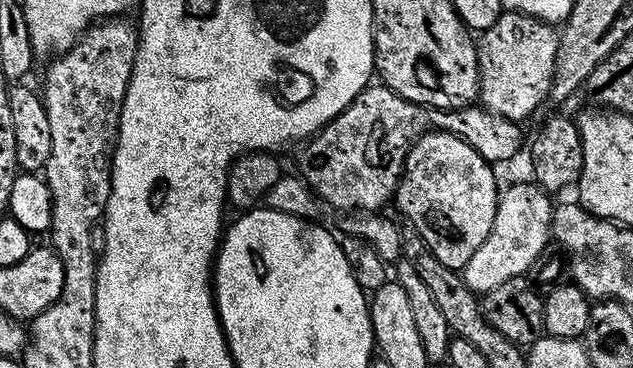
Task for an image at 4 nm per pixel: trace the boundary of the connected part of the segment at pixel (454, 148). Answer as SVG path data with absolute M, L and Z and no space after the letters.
M436 134L429 135L426 139L418 138L412 148L417 157L421 157L423 169L435 171L443 195L437 205L435 234L424 239L424 242L449 273L461 273L480 247L493 235L496 225L496 217L493 216L494 179L489 179L490 172L481 167L484 157L471 145L453 134Z

